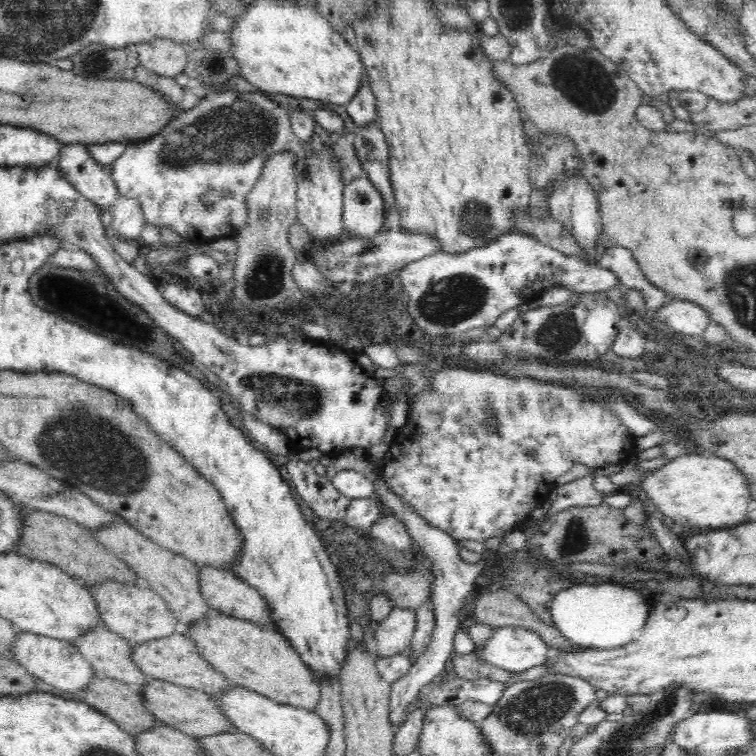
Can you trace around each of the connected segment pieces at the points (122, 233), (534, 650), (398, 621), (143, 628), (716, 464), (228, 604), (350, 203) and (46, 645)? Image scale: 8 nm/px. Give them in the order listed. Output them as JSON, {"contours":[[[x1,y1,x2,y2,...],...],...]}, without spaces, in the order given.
{"contours":[[[118,197,116,202,110,206,108,212,112,216,112,228,118,232,118,237,122,240,139,238,146,224,140,203,126,197]],[[516,626,497,627,494,629,492,636,480,645,479,656,487,662,488,665,509,671,510,673,519,673,535,666,544,664,547,657,549,646,538,633]],[[395,608,374,631,375,654,378,658,388,658,400,654,410,646,416,624,416,612]],[[106,581,88,587,96,601,99,620,110,631,123,636,132,644,159,639,176,632,176,618,167,603,144,583,131,585,118,581]],[[681,455,645,474,637,492,663,517,670,516,684,527,733,528,746,522,752,500,746,478,732,462,718,456]],[[199,566,199,585,202,597,206,604,216,613,233,616,239,619,262,625,269,629,275,629,275,622,271,617,271,609,266,605,264,597,255,588,238,578,232,571,221,570,214,566]],[[366,176,352,179,343,194,343,227,346,235,373,237,384,230,385,203]],[[21,631,16,635,11,646,13,660,28,673,32,674,39,683,44,686,54,686,57,693,76,697,80,690,91,683,91,679,96,674,91,664,81,655,81,652,73,643,66,640,55,639,48,636,37,635,32,632]]]}

